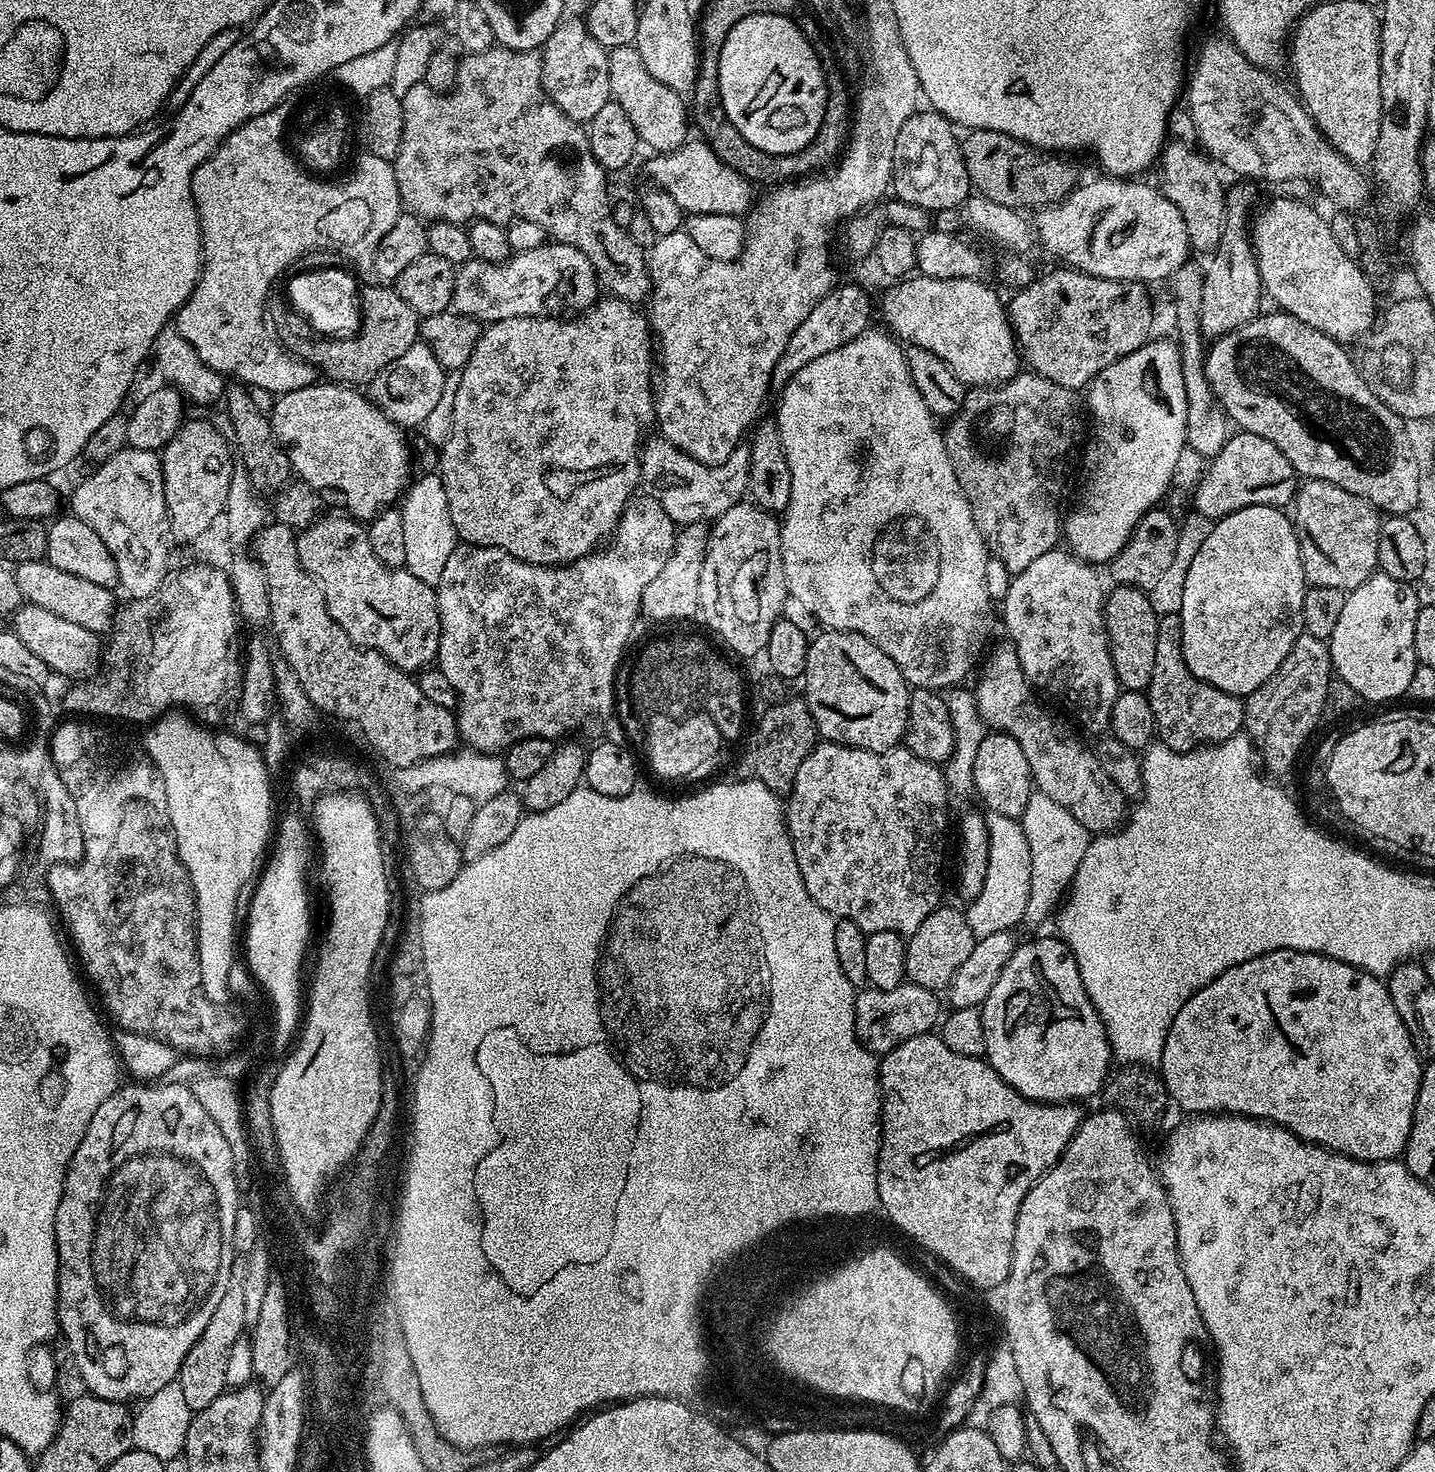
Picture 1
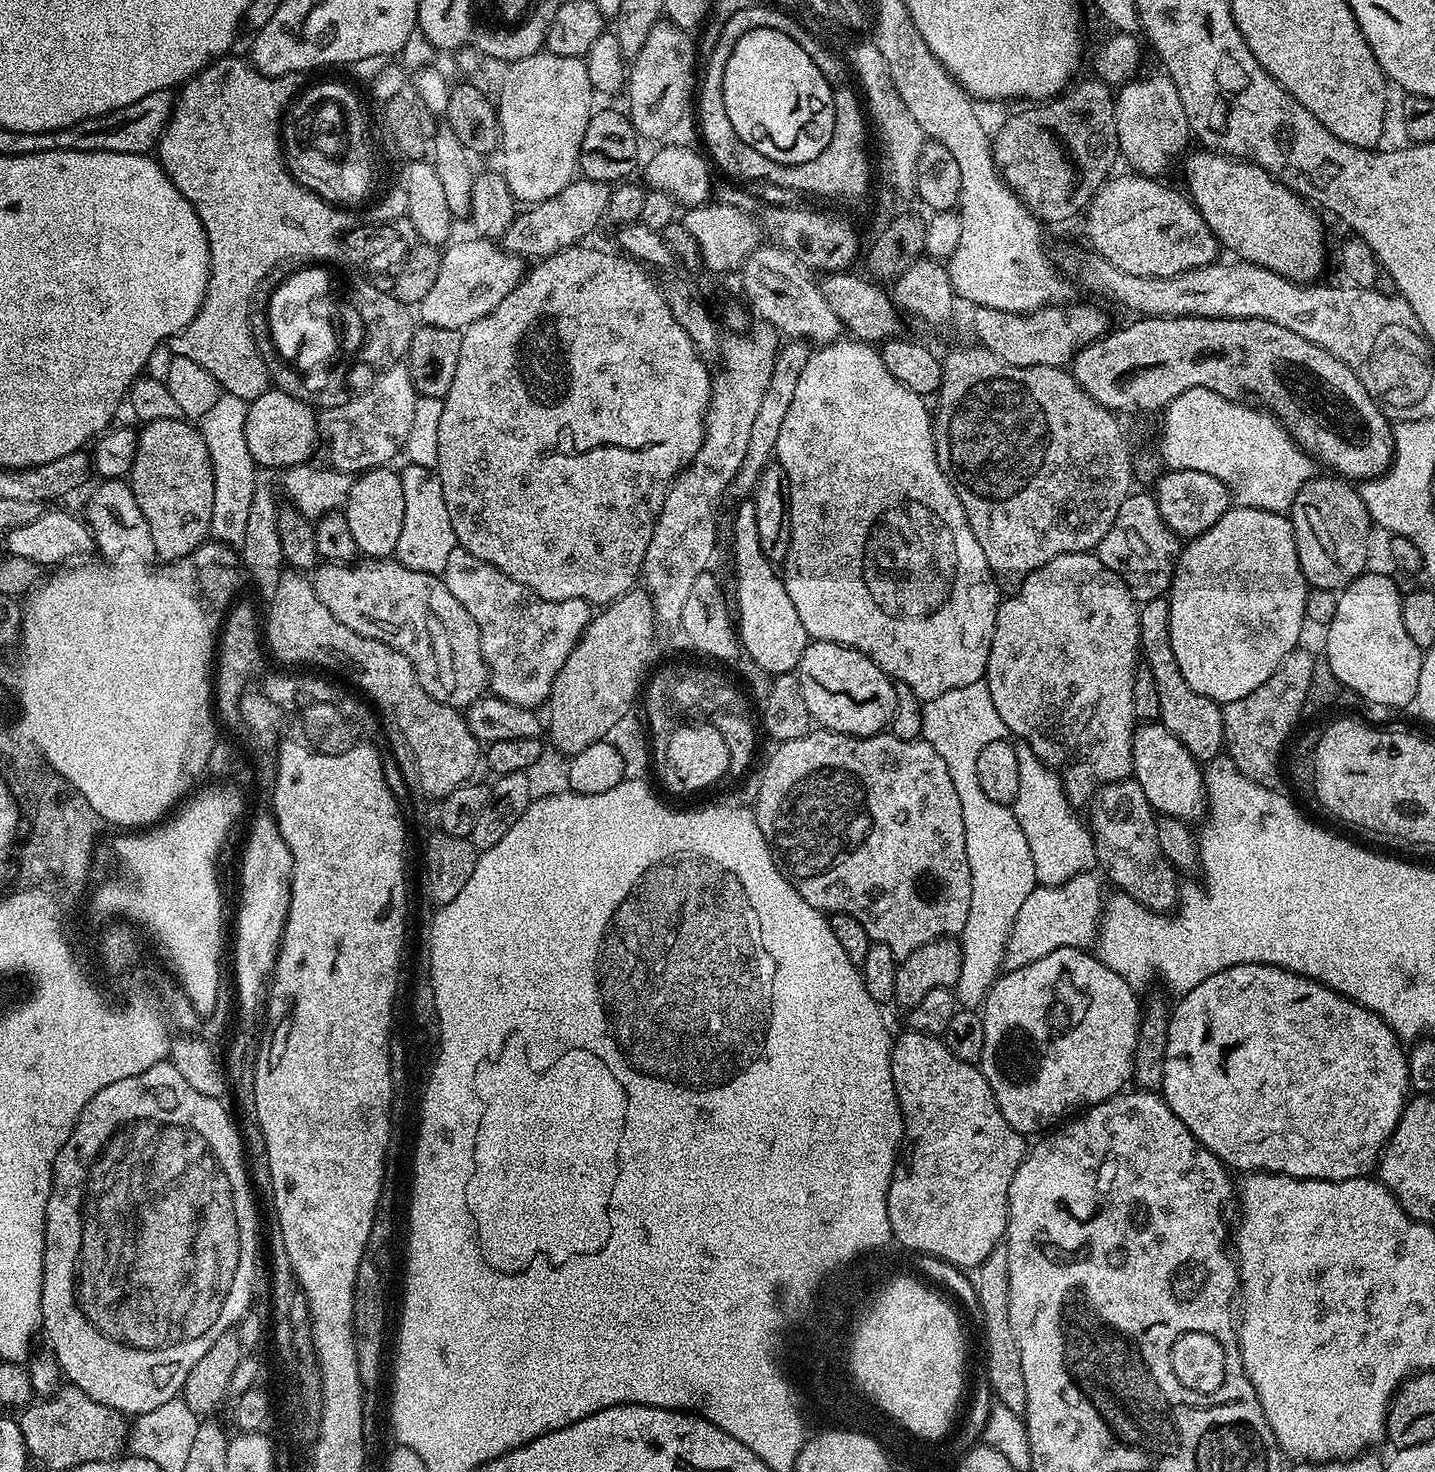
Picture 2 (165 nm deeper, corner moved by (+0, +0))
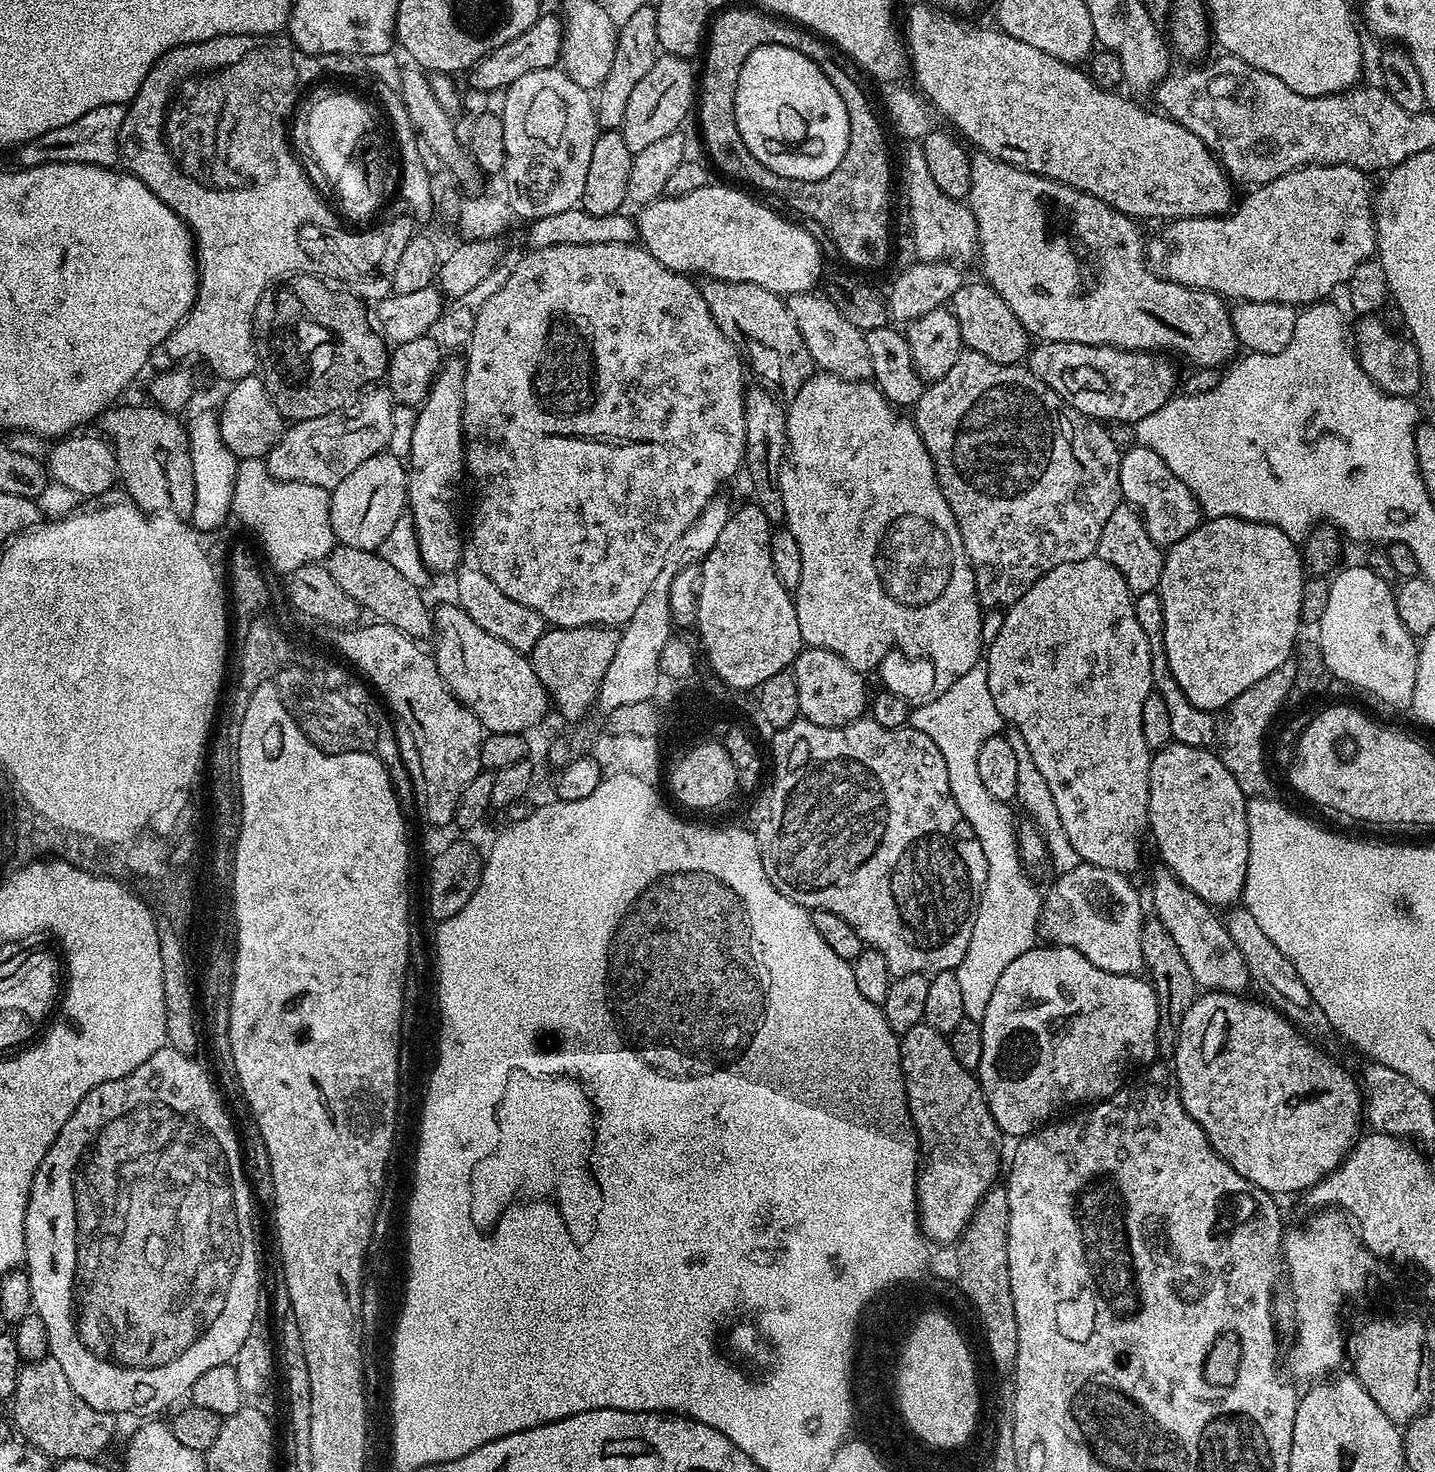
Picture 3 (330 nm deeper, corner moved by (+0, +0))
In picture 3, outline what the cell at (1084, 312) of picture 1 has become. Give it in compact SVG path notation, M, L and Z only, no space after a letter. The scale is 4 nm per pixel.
M966 282L953 294L950 301L954 318L958 318L961 345L969 352L977 352L990 358L990 362L1020 364L1030 351L1028 333L1022 322L1014 318L1014 310L1010 310L1006 302L1002 302L1000 295L987 282L979 283Z

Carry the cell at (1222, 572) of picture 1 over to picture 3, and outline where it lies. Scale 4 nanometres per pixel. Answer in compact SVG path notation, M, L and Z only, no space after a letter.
M1213 516L1165 551L1158 589L1164 611L1164 649L1170 670L1178 686L1182 686L1182 694L1194 706L1219 713L1242 690L1250 690L1270 670L1293 659L1302 629L1300 611L1305 579L1306 569L1297 541L1257 520Z

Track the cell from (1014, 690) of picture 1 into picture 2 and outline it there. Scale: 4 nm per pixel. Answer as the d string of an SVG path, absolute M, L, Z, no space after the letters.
M1135 778L1102 786L1092 797L1091 808L1090 831L1099 871L1109 881L1112 879L1123 895L1134 898L1151 912L1171 913L1177 907L1182 884L1176 881L1178 872L1163 856L1158 844L1158 816L1153 812L1146 794L1142 794L1142 786L1138 786Z

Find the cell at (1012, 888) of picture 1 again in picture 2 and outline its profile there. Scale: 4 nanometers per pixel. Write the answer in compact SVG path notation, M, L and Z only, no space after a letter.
M987 679L970 682L970 686L958 686L958 690L946 690L946 694L938 694L938 698L925 700L923 705L920 736L927 744L934 746L934 750L938 750L938 755L942 757L942 762L946 762L946 770L950 770L950 779L954 782L958 803L962 806L962 826L966 830L966 858L970 862L970 914L966 914L966 926L960 940L962 974L958 974L954 991L957 1001L963 1007L976 1010L983 1005L988 991L998 979L1002 968L1004 943L1007 942L1014 926L1014 918L1018 918L1022 902L1026 902L1027 896L1038 887L1034 874L1034 858L1030 858L1026 834L1022 834L1022 826L1018 826L1018 818L1011 807L993 802L978 783L978 754L982 754L982 750L986 750L990 742L1008 740L1010 736L1006 722L1002 722L997 708L994 707L994 698L990 698Z

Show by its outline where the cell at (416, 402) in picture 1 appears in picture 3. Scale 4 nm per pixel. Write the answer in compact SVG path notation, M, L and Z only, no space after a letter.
M376 386L364 398L364 405L353 416L333 414L289 423L266 457L273 478L282 482L309 483L331 490L342 482L342 478L346 478L346 474L354 471L361 462L366 462L366 458L374 458L374 454L385 451L390 442L394 407L392 391L386 386Z

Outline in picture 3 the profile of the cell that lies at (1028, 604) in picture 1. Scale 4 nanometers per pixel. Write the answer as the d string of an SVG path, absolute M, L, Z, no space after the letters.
M1094 555L1090 558L1082 558L1082 562L1062 562L1062 566L1054 566L1054 570L1042 573L1034 582L1034 586L1030 586L1030 590L1026 590L1026 594L1022 594L1022 598L1018 598L1018 602L1014 602L1011 608L1003 613L1003 616L1004 621L1001 622L1000 629L997 630L996 637L992 640L992 645L989 648L987 645L986 648L990 698L994 698L994 706L998 706L998 714L1003 718L1005 725L1008 728L1016 728L1018 734L1022 734L1022 739L1026 741L1026 746L1030 746L1030 754L1034 757L1034 766L1038 766L1038 771L1042 773L1042 778L1046 778L1046 786L1050 786L1050 795L1054 797L1054 802L1058 806L1058 818L1062 818L1062 830L1066 830L1066 838L1070 838L1070 846L1074 846L1074 850L1078 850L1081 861L1085 864L1102 866L1106 870L1132 874L1132 871L1140 864L1140 839L1146 836L1146 829L1148 828L1150 762L1154 755L1153 749L1146 746L1146 738L1142 738L1142 706L1146 703L1148 695L1154 691L1152 683L1152 655L1150 654L1150 642L1146 642L1146 634L1142 634L1142 626L1138 626L1138 614L1134 614L1134 593L1126 586L1126 578L1122 578L1122 574L1118 574L1118 570L1114 570L1114 566L1110 566L1110 562L1102 562L1100 556Z

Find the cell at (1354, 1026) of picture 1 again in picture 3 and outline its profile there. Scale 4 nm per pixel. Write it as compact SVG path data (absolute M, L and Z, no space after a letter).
M1205 991L1197 995L1193 1004L1186 1010L1182 1018L1179 1036L1176 1040L1174 1055L1174 1075L1176 1084L1180 1087L1180 1100L1184 1108L1202 1126L1206 1138L1212 1144L1212 1149L1232 1167L1235 1172L1242 1174L1254 1186L1273 1194L1280 1192L1307 1193L1319 1180L1325 1180L1348 1157L1349 1150L1361 1135L1360 1122L1362 1124L1362 1113L1365 1111L1364 1097L1361 1085L1355 1075L1351 1076L1336 1060L1327 1056L1327 1051L1318 1050L1315 1043L1309 1042L1302 1035L1300 1029L1287 1019L1279 1010L1261 1002L1259 999L1247 1000L1247 995L1234 992L1210 992Z

